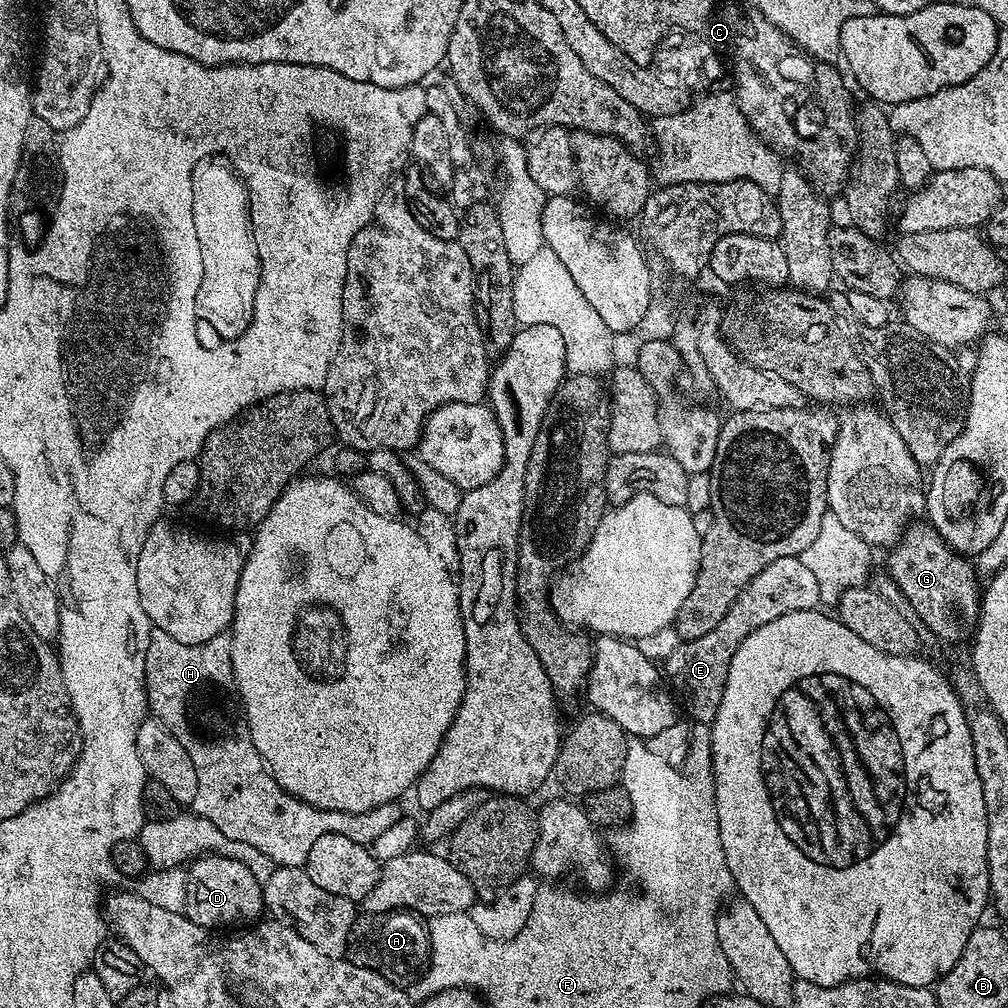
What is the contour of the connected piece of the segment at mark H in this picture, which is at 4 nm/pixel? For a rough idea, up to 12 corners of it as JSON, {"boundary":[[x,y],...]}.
{"boundary":[[153,628],[146,682],[200,779],[199,814],[277,866],[402,817],[310,806],[250,738],[232,637]]}

